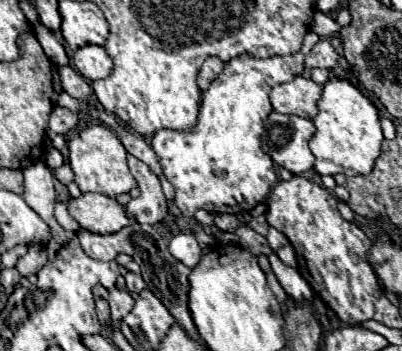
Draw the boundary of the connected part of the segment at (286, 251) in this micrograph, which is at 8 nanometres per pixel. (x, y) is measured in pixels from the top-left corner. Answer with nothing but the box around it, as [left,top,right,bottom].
[277,244,298,268]

